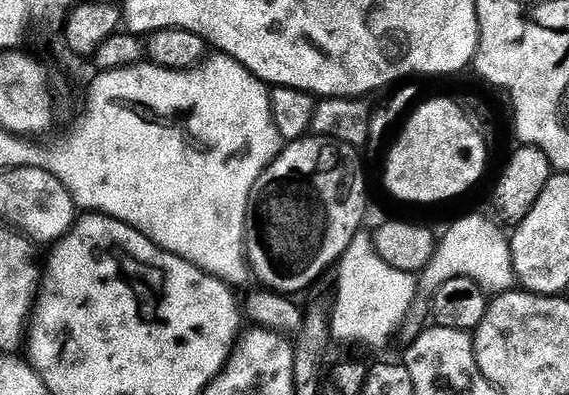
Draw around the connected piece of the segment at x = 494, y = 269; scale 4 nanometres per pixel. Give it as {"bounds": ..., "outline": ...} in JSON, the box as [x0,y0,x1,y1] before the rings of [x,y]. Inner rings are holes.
{"bounds":[418,214,517,298],"outline":[[[479,214],[459,218],[441,238],[437,251],[425,270],[420,271],[418,284],[420,293],[427,298],[436,293],[453,278],[469,278],[488,295],[503,294],[514,289],[517,279],[515,265],[511,259],[511,243],[508,235],[502,234],[493,223]]]}

